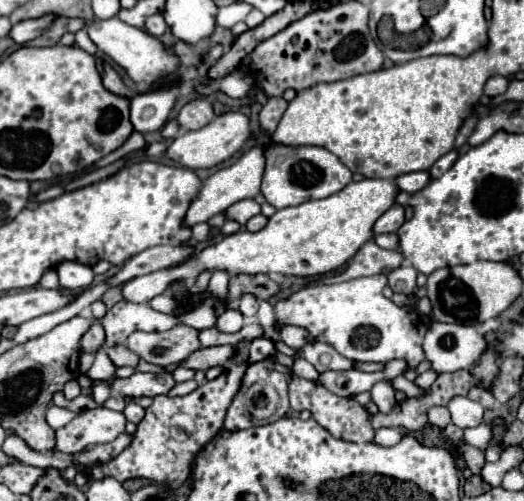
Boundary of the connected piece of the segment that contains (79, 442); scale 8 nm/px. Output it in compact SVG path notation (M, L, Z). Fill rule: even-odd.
M107 407L81 411L65 427L57 429L57 451L75 455L91 445L101 445L117 439L125 431L125 415Z

